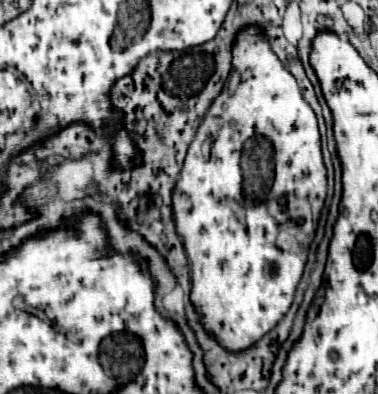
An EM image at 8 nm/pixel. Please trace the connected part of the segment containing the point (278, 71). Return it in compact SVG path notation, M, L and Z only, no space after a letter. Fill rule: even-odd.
M241 28L241 32L235 34L235 40L233 40L233 74L229 76L225 88L221 90L221 94L217 96L217 100L213 100L213 104L209 106L209 114L205 116L205 120L201 122L197 134L191 142L191 146L188 147L186 157L183 163L183 170L181 170L181 176L177 180L177 186L175 186L175 192L173 192L173 216L175 216L175 226L177 226L177 234L181 236L183 240L183 246L185 246L185 252L187 252L187 258L189 258L189 264L191 264L191 282L193 282L193 288L191 288L191 300L195 304L195 308L201 312L201 322L205 324L205 328L221 342L221 346L225 346L227 350L243 350L247 346L251 346L253 342L257 342L263 334L267 334L271 328L275 328L275 324L283 318L283 314L289 310L291 302L293 302L293 294L295 294L295 288L301 280L301 274L303 274L303 268L305 268L305 258L307 258L307 252L283 252L281 248L275 246L275 238L277 238L277 230L273 226L273 218L269 216L267 212L267 204L273 202L269 200L269 192L277 192L275 202L279 206L285 208L285 204L281 204L281 192L293 192L297 198L307 198L313 212L319 212L323 208L323 202L325 202L325 196L327 196L327 172L325 172L325 166L323 166L323 156L321 156L321 136L319 136L319 128L317 128L317 118L315 118L315 112L311 110L311 106L303 100L303 94L295 82L295 78L285 70L285 66L281 64L281 60L277 60L277 54L273 52L269 40L265 40L265 30L263 28ZM273 148L277 152L277 168L275 168L275 182L273 182ZM257 190L257 202L259 204L253 204L251 208L247 208L247 194L249 192L255 192Z

